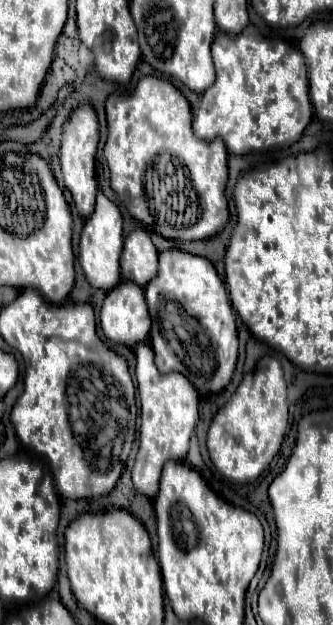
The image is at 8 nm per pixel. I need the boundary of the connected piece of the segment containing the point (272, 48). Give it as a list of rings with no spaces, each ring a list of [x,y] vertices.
[[[248,25],[236,37],[220,33],[212,43],[212,57],[216,65],[216,81],[204,91],[200,107],[192,119],[192,129],[198,139],[212,141],[220,137],[232,155],[244,155],[254,149],[260,151],[278,145],[292,145],[300,139],[302,131],[312,119],[312,105],[308,97],[306,63],[294,45],[288,45],[280,39],[266,39],[254,25]]]

